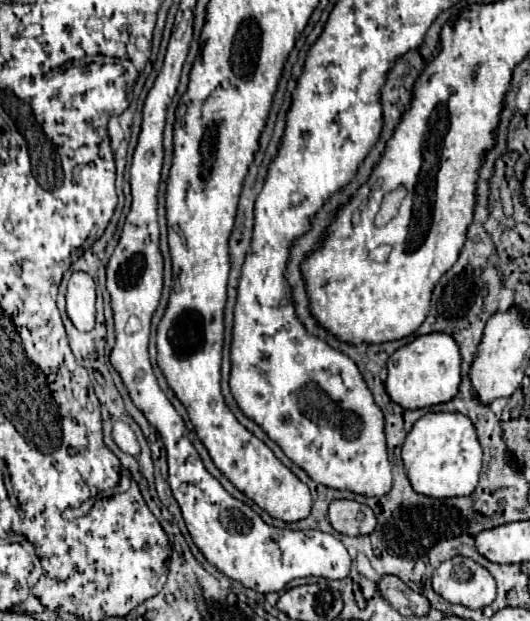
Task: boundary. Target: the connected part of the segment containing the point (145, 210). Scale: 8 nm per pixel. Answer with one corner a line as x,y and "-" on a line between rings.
175,18
163,68
153,88
149,90
143,106
143,126
130,168
133,204
127,214
121,240
107,264
107,290
111,294
111,308
115,316
117,334
117,342
111,352
111,364
119,372
133,404
145,414
149,424
157,428
167,450
169,462
167,482
171,486
175,500
181,506
187,530
195,546
201,550
201,554
219,572
261,594
277,592
285,588
285,584
291,582
293,578
305,576
321,576
329,580
347,578
351,570
351,558
347,548
337,538
321,530
281,530
265,524
257,512
253,512
241,500
233,498
217,482
217,478
213,478
205,470
195,446
187,438
183,418
167,400
165,392
159,388
149,362
147,344
151,334
151,318
159,306
163,292
163,256
159,250
157,224
157,190
163,166
163,128
167,106
171,104
181,80
181,68
189,54
191,38
193,22
183,22
183,18

